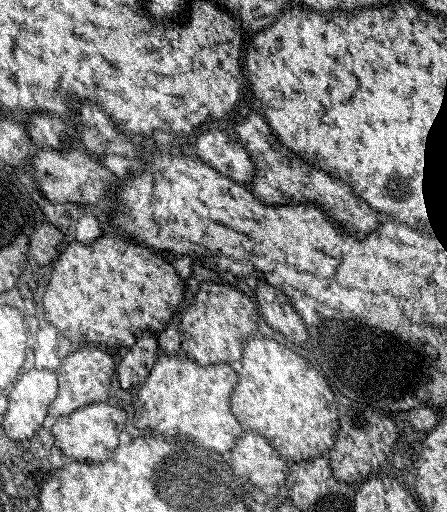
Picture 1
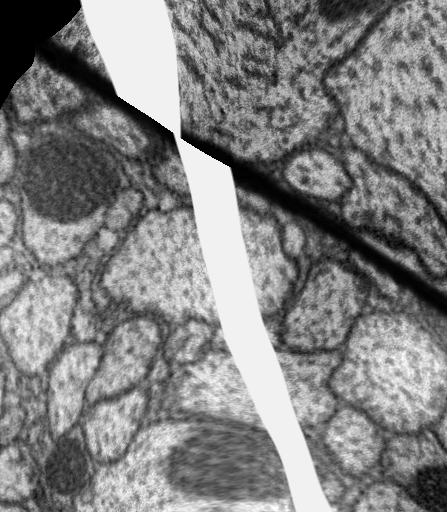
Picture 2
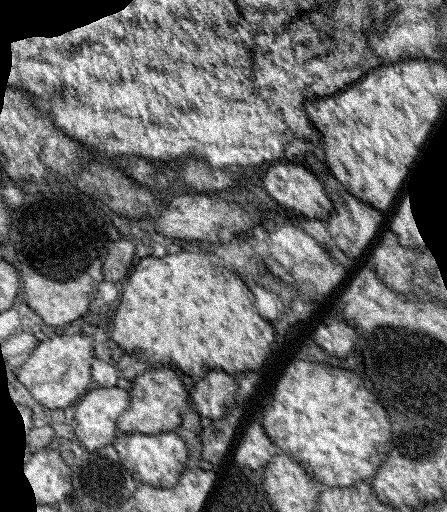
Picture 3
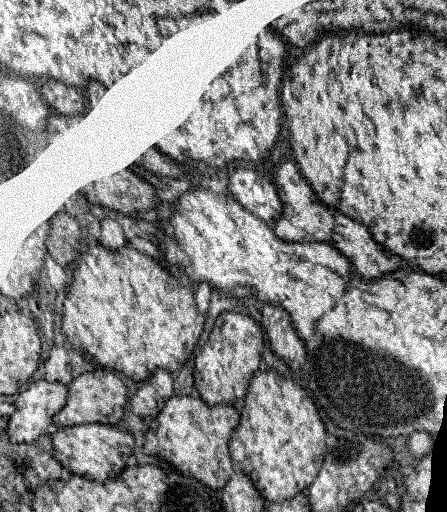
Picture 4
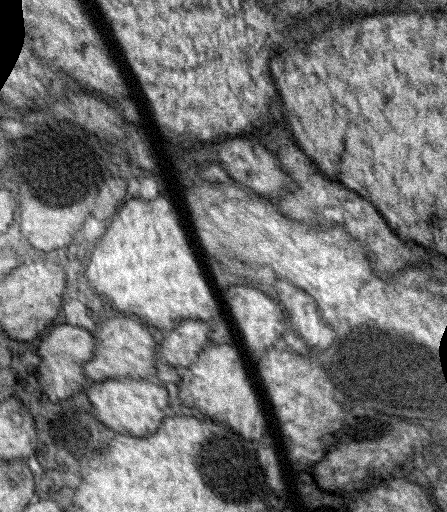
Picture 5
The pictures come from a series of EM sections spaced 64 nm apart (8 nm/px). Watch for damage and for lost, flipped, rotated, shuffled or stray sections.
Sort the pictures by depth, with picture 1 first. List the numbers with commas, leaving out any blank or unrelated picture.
1, 4, 5, 2, 3

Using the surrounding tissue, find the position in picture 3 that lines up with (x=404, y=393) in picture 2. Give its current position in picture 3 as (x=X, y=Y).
(x=336, y=449)

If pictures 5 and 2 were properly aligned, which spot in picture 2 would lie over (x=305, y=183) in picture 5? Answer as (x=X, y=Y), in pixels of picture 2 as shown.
(x=358, y=174)

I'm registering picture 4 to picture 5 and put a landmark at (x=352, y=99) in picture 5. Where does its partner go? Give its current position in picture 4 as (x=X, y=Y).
(x=349, y=130)

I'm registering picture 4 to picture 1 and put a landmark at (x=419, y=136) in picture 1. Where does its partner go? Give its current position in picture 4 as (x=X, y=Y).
(x=443, y=187)

